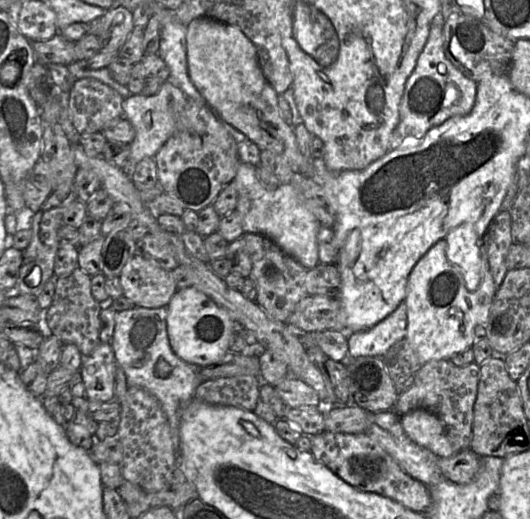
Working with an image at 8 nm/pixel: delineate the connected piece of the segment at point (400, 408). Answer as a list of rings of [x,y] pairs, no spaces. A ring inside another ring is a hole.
[[[450,360],[427,362],[415,374],[413,384],[398,396],[393,411],[401,417],[415,409],[428,410],[442,421],[456,453],[470,449],[479,377],[480,365],[474,362],[462,367],[455,366]]]

